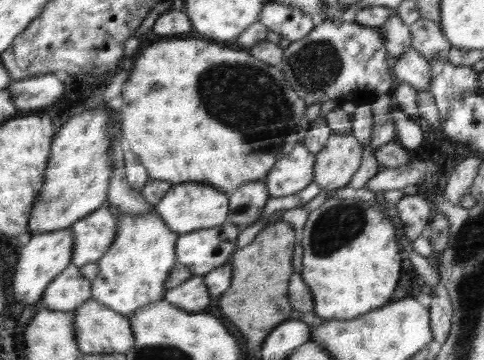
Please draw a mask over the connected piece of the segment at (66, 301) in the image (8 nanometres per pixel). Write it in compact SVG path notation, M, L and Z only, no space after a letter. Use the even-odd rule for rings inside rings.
M71 264L47 287L45 294L42 295L40 306L57 311L73 311L91 298L93 298L93 281L82 275L81 268Z

